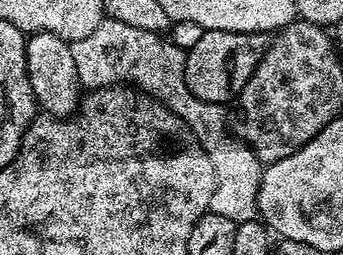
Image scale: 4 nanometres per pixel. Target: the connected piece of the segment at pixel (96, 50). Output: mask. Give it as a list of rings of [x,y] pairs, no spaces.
[[[105,16],[100,21],[98,28],[94,28],[94,32],[90,32],[90,36],[82,36],[82,40],[71,43],[71,47],[74,68],[78,72],[78,80],[85,91],[101,90],[103,86],[131,84],[143,90],[144,93],[152,95],[166,108],[170,108],[170,112],[174,112],[194,131],[206,156],[210,156],[210,164],[214,164],[216,183],[214,184],[214,196],[210,196],[208,205],[211,213],[218,216],[230,216],[230,220],[234,220],[236,223],[257,217],[256,190],[260,186],[261,163],[256,161],[254,151],[248,149],[246,143],[240,141],[239,137],[230,129],[228,118],[224,115],[225,107],[219,102],[202,100],[198,96],[194,96],[194,92],[190,92],[184,79],[185,50],[176,46],[163,33],[143,31],[142,28],[124,24],[122,20],[109,16]]]

